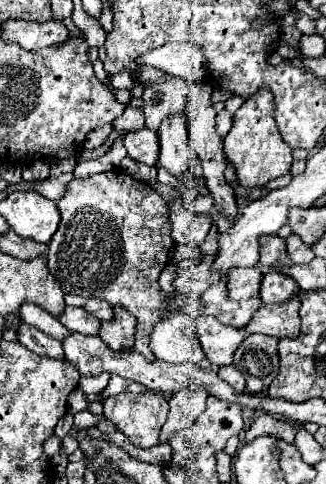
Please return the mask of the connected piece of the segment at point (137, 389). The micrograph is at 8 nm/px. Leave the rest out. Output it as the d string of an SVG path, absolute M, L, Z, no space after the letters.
M112 374L108 386L102 392L102 398L106 399L118 395L120 392L131 392L134 394L144 393L146 389L143 386L131 386L131 381L120 379L120 376Z

